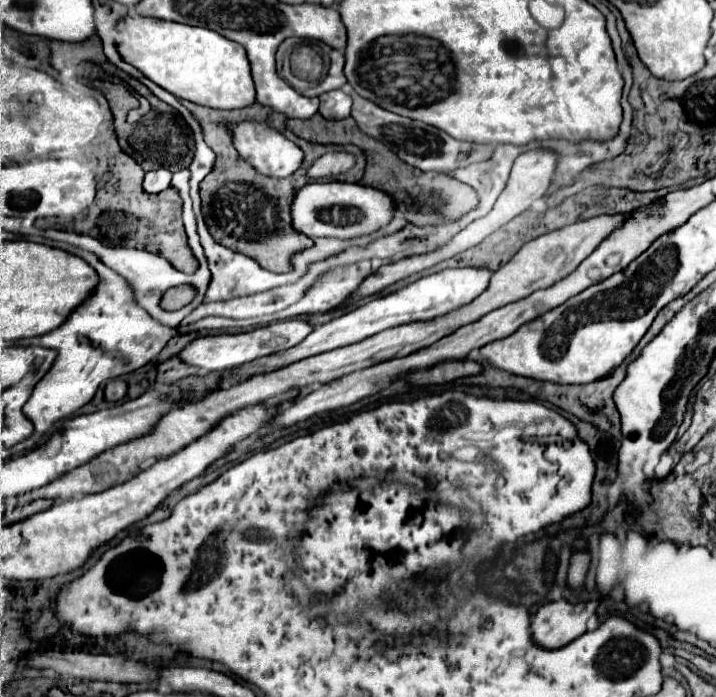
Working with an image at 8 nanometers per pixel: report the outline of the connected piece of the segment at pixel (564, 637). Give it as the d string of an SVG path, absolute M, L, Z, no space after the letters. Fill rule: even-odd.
M557 600L543 604L531 622L533 640L543 648L561 648L587 630L587 620L595 614L599 600L571 604L569 600Z

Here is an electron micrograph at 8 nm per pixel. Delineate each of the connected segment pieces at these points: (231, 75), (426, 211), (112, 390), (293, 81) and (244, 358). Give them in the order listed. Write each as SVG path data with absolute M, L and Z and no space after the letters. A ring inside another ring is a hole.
M135 14L121 20L117 30L117 48L121 58L177 98L219 110L235 110L255 104L251 66L241 44L231 42L207 28L141 18ZM173 62L177 62L177 76Z
M351 116L343 118L343 120L331 120L329 124L331 124L329 142L335 142L335 144L351 142L365 150L367 170L365 170L361 184L389 192L397 202L397 210L401 214L405 214L407 222L411 222L415 226L441 226L441 224L459 220L461 216L465 216L467 212L477 208L477 204L479 204L477 192L473 192L473 188L469 188L469 184L463 184L457 178L447 176L447 174L421 172L421 170L405 164L403 160L393 156L393 152L389 152L389 148L385 148L385 144L381 144L379 140L373 140L371 136L365 136L365 132L361 132L357 128L357 122Z
M115 378L105 386L105 400L107 402L117 404L117 402L121 402L125 398L125 394L127 394L127 384L121 378Z
M289 38L283 42L285 52L283 52L283 68L281 76L303 96L321 96L323 92L337 90L343 84L347 84L343 66L345 66L345 56L343 52L317 42L317 40L305 40L305 38Z
M283 320L283 322L273 322L269 326L261 326L249 332L241 332L241 334L217 334L217 336L203 336L193 340L183 352L181 358L191 364L197 366L203 374L213 372L213 370L229 370L235 368L239 364L247 364L255 358L261 356L269 356L275 354L279 350L291 348L295 344L299 344L309 332L313 330L313 324L309 320Z

